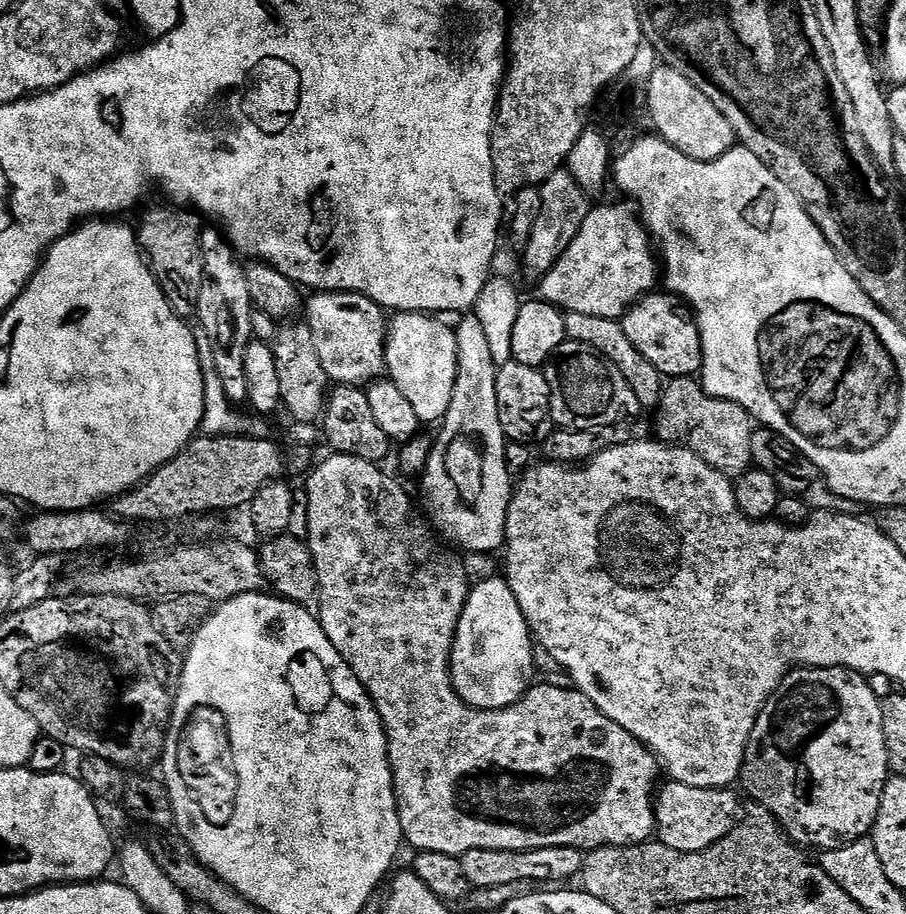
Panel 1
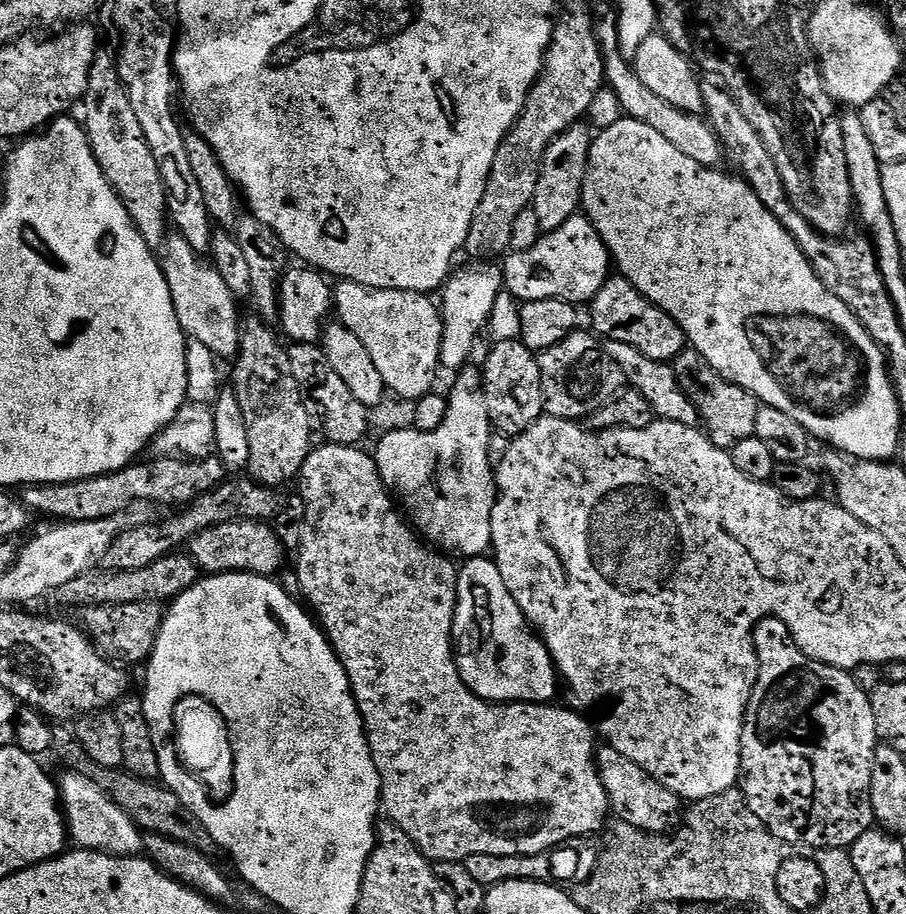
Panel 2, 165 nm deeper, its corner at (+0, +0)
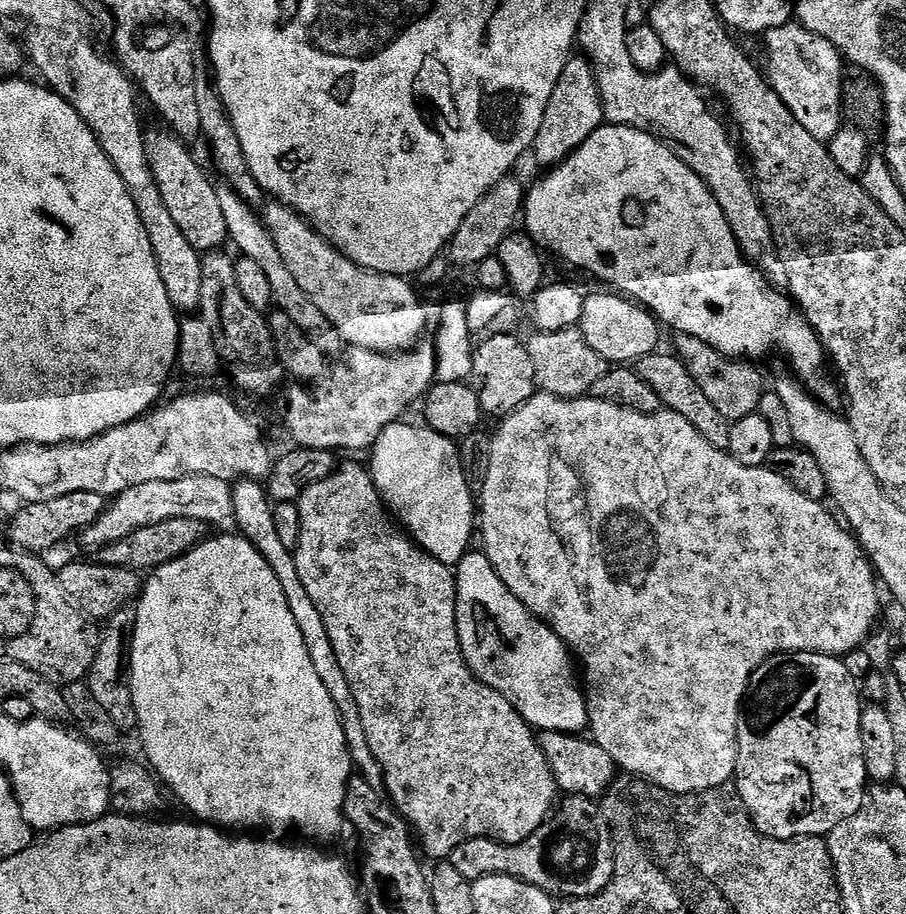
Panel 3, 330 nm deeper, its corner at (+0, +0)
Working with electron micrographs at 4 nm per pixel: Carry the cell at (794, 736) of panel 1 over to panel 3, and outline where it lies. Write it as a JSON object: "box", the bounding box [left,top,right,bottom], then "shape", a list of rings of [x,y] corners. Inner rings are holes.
{"box":[734,652,869,841],"shape":[[[781,652],[772,656],[754,674],[744,693],[744,703],[740,705],[738,734],[736,735],[736,774],[734,787],[742,798],[744,808],[752,818],[752,825],[764,836],[772,840],[799,841],[801,838],[824,838],[839,826],[843,820],[849,820],[864,806],[866,789],[869,787],[866,758],[862,754],[862,692],[858,682],[850,678],[843,659],[839,656],[827,656],[821,652]]]}

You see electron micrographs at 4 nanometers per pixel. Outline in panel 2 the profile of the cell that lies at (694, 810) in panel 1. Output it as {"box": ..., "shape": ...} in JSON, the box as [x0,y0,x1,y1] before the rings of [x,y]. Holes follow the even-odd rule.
{"box":[595,746,682,833],"shape":[[[607,746],[601,747],[595,758],[611,811],[619,819],[625,820],[627,824],[643,832],[662,833],[667,833],[681,819],[682,801],[680,797],[674,794],[674,790],[666,790],[662,782],[646,774],[646,770],[638,766],[638,762],[630,762],[630,758],[618,754],[618,750]]]}

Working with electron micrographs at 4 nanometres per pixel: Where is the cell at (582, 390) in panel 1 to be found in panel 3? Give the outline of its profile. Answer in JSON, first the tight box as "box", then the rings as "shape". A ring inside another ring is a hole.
{"box":[527,327,610,400],"shape":[[[579,327],[558,330],[557,332],[536,332],[527,337],[530,362],[534,362],[534,378],[537,389],[551,396],[578,400],[591,393],[594,382],[602,378],[610,367],[608,361],[602,359],[594,350],[590,350],[590,342],[580,332]]]}

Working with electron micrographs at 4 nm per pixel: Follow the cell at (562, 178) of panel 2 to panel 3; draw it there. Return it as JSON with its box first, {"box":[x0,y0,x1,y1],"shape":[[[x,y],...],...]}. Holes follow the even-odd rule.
{"box":[531,54,604,170],"shape":[[[580,54],[573,55],[562,70],[562,78],[558,78],[558,86],[554,86],[554,94],[550,94],[550,102],[546,102],[542,126],[538,126],[531,155],[536,155],[544,170],[551,170],[574,154],[578,146],[582,146],[582,142],[586,142],[586,138],[590,138],[590,134],[597,132],[604,123],[604,103],[592,61]]]}

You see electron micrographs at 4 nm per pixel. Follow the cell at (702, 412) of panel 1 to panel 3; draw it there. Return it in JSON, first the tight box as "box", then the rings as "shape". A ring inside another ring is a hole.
{"box":[675,335,766,421],"shape":[[[677,335],[675,355],[688,367],[694,382],[710,398],[711,404],[722,414],[722,418],[728,421],[741,420],[747,416],[755,416],[760,411],[760,403],[766,391],[764,376],[759,372],[757,365],[743,360],[733,360],[730,356],[724,356],[714,346],[702,342],[702,338]]]}

